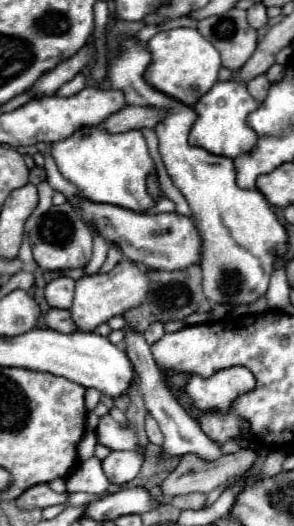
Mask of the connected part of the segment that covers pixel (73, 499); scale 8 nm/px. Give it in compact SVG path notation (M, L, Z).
M77 492L77 494L69 494L69 504L73 504L73 506L83 506L83 504L89 504L89 502L95 502L95 500L99 500L99 498L103 498L105 494L81 494L81 492Z

